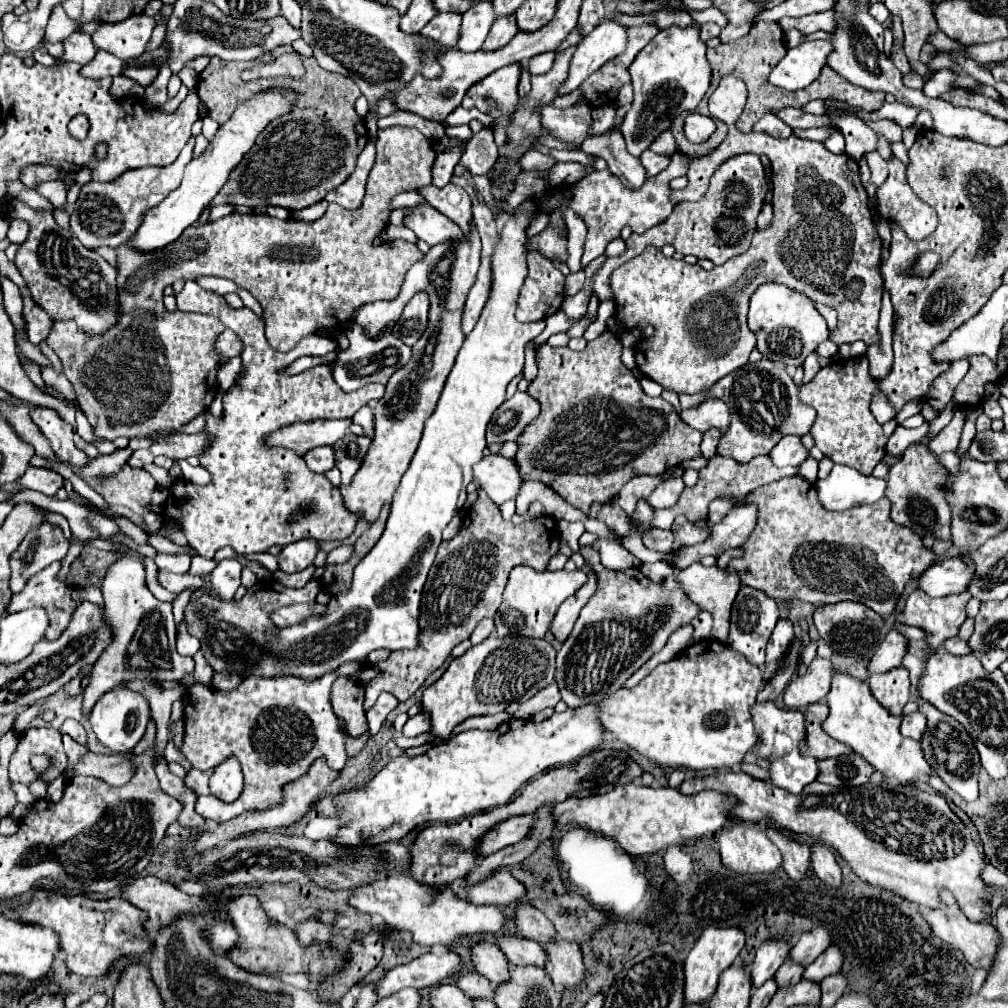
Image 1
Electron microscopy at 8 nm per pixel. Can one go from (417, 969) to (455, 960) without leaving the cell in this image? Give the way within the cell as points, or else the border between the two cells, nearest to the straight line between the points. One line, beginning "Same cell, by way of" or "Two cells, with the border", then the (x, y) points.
Same cell, by way of (436, 969)

